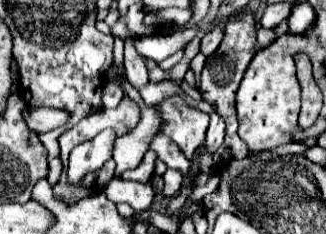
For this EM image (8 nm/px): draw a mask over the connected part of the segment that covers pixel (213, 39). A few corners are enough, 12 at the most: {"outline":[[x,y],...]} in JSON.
{"outline":[[210,31],[204,35],[200,51],[214,53],[220,45],[224,31]]}

